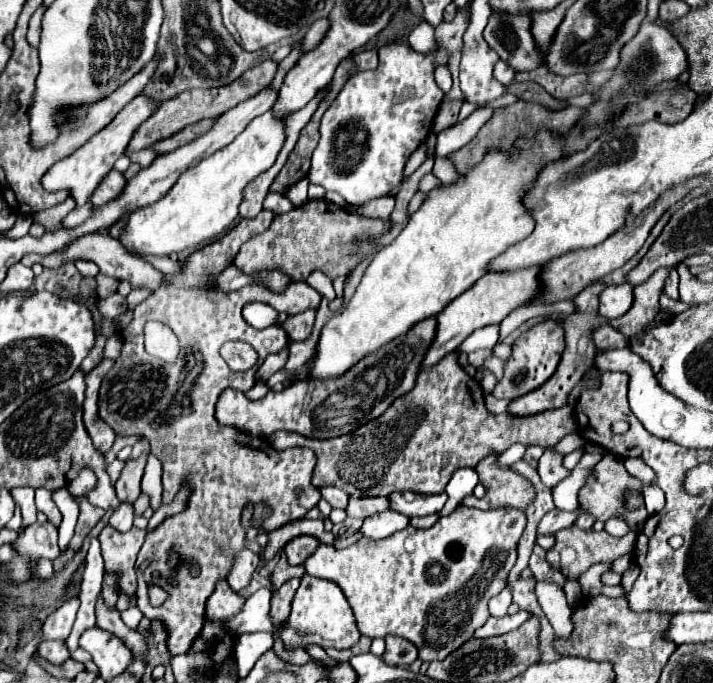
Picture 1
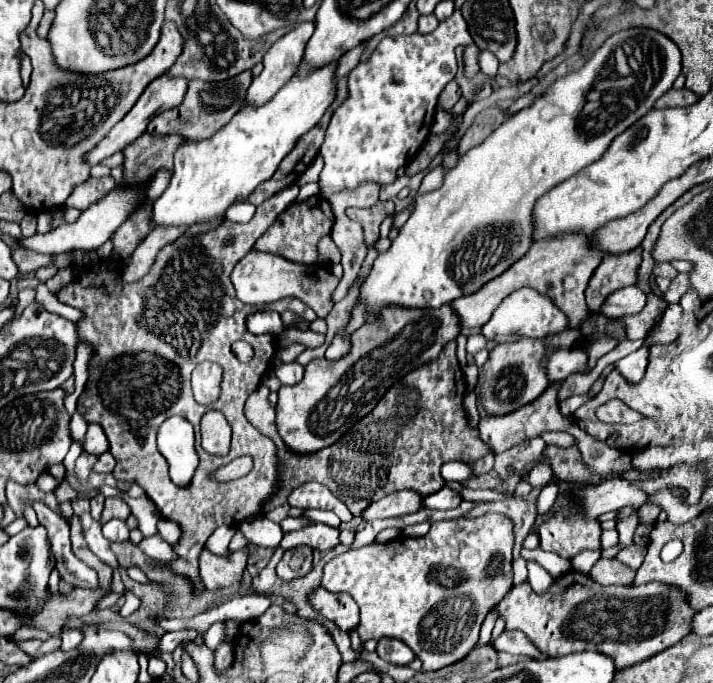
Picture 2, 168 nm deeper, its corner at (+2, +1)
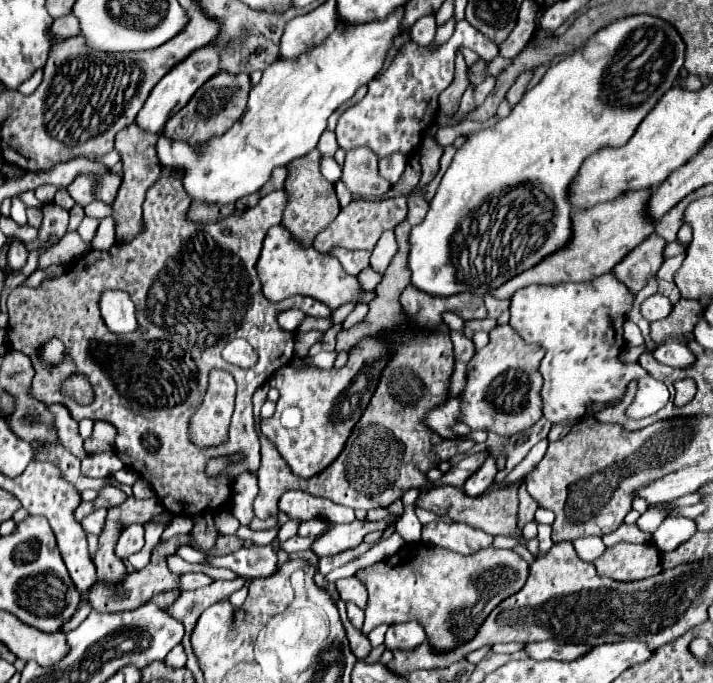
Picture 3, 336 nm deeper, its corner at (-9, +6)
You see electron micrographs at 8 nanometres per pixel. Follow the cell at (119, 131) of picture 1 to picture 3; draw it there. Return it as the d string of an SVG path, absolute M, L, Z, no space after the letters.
M209 43L197 51L193 51L187 59L183 59L181 63L177 63L157 85L155 89L151 91L149 99L145 101L143 109L139 111L139 117L137 117L137 125L145 131L151 131L151 133L159 133L163 129L163 125L167 123L167 119L177 113L179 109L183 109L189 99L193 97L193 93L205 83L209 81L215 73L219 73L219 53L217 53L217 47L215 43Z

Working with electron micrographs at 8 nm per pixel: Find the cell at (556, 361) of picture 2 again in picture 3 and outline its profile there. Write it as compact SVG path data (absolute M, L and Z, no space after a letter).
M603 273L587 283L559 283L559 285L529 285L513 293L511 297L511 327L527 341L543 347L545 357L541 361L543 383L543 415L551 423L579 425L589 415L589 405L609 405L621 401L627 391L627 385L633 379L639 379L645 369L639 363L625 363L619 359L625 341L623 341L623 323L629 319L635 293L631 293L613 273Z

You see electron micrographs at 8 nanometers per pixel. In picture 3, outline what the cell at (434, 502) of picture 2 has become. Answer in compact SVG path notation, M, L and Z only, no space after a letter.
M489 455L483 463L483 467L479 467L479 471L475 471L463 485L463 491L471 497L477 497L481 493L485 493L491 485L493 485L493 479L495 479L495 473L497 473L497 465L495 465L495 457Z

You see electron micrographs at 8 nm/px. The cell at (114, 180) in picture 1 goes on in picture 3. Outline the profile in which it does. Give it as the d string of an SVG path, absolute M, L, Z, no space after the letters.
M107 171L103 175L77 175L75 181L67 187L67 193L75 199L79 205L89 205L91 201L103 201L103 203L113 203L115 195L119 191L121 177Z

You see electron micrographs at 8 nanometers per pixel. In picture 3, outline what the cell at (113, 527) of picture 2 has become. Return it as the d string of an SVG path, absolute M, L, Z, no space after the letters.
M129 525L125 527L125 531L119 535L117 547L115 547L115 555L119 559L127 559L129 555L137 553L143 547L143 525Z

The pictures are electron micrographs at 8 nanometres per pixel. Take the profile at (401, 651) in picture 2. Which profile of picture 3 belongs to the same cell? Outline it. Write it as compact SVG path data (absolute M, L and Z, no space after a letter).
M417 621L389 625L385 633L385 647L387 649L413 649L415 645L425 641L425 631Z

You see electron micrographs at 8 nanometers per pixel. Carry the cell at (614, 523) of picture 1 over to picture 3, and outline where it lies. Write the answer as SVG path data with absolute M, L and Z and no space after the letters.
M622 523L615 531L602 537L607 547L612 547L622 541L628 543L646 543L650 541L650 535L642 532L636 524Z

